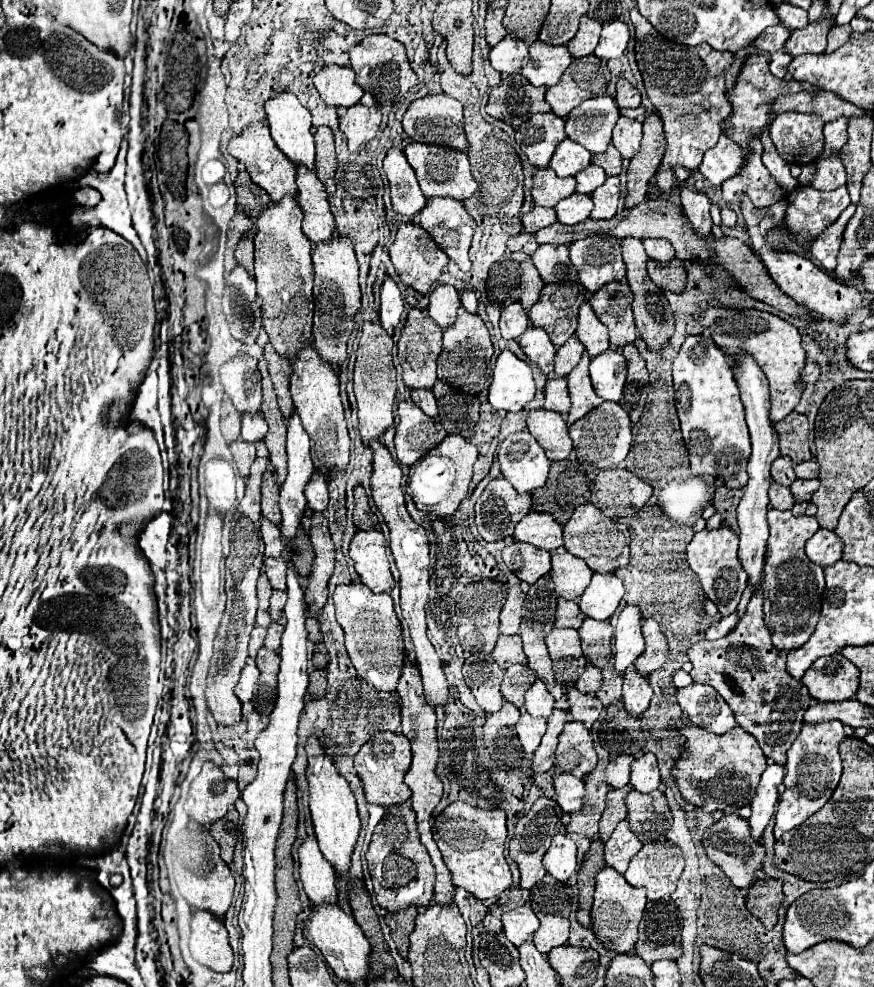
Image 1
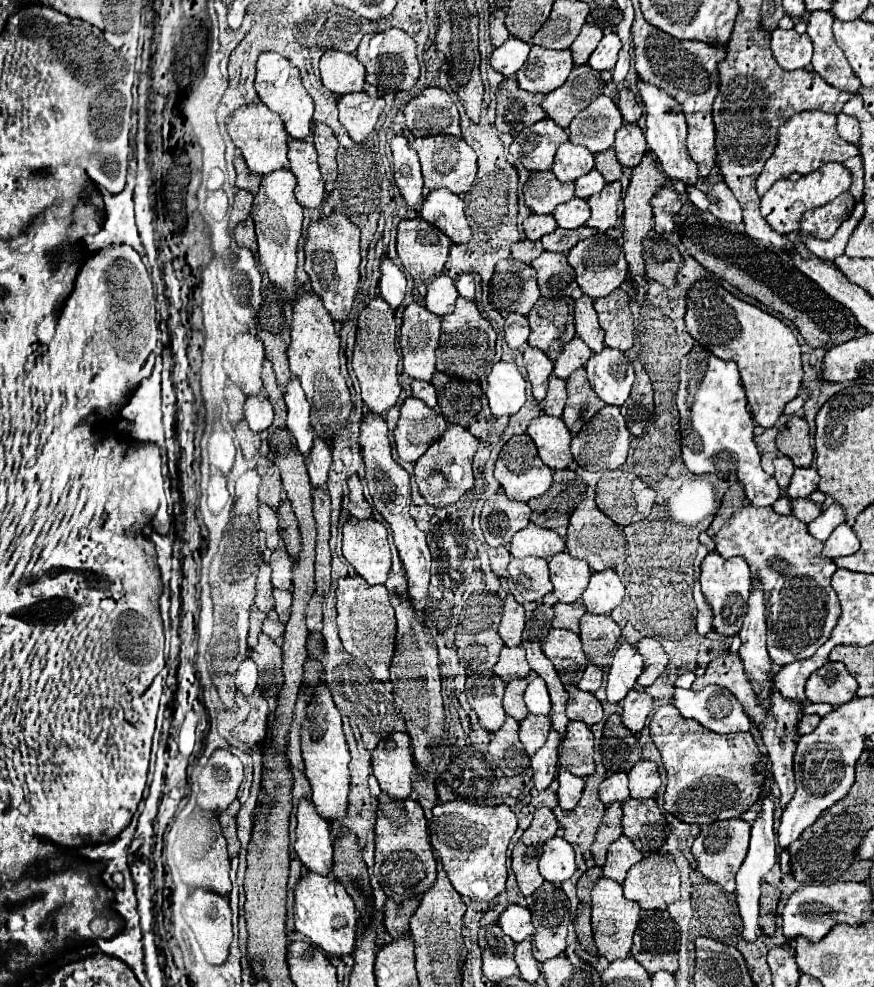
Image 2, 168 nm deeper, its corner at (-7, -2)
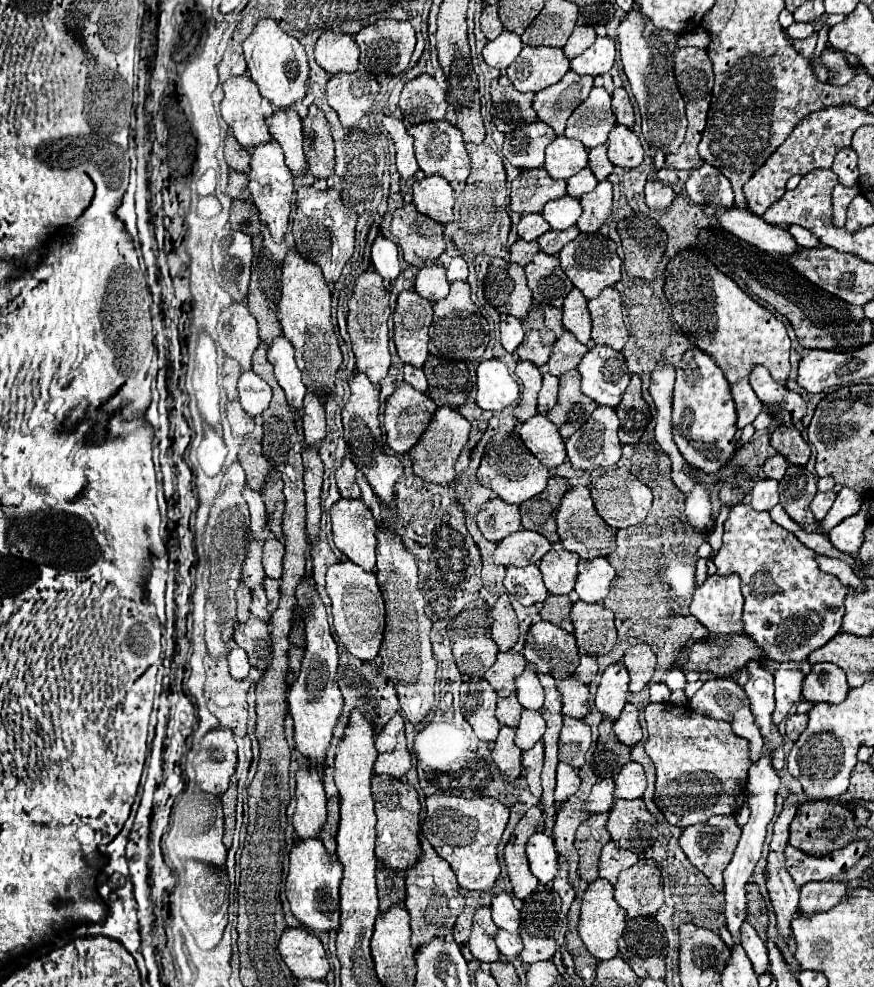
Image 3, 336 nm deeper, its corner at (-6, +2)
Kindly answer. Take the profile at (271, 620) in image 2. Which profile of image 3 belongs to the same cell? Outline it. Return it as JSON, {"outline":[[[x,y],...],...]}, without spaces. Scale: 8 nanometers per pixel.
{"outline":[[[257,585],[255,589],[251,589],[251,613],[263,621],[269,621],[269,613],[265,607],[267,607],[267,597],[263,593],[263,587]]]}

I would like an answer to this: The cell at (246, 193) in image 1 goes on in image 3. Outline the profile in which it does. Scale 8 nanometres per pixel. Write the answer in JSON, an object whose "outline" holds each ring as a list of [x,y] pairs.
{"outline":[[[227,131],[227,137],[225,137],[225,161],[235,171],[243,171],[243,173],[249,171],[251,153],[237,143],[237,139],[233,137],[231,131]]]}

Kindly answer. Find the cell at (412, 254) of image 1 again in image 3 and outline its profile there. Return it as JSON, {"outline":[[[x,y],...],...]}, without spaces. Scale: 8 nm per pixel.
{"outline":[[[407,203],[393,213],[391,233],[399,241],[403,259],[409,265],[423,267],[427,263],[435,263],[445,251],[443,225],[417,213],[413,203]]]}

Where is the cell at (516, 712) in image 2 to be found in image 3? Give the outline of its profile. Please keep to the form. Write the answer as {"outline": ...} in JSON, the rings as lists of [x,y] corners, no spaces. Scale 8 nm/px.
{"outline":[[[511,693],[509,697],[505,697],[505,699],[501,699],[501,701],[497,703],[497,713],[495,713],[495,717],[497,717],[497,721],[499,721],[501,725],[515,729],[521,711],[523,711],[523,707],[519,705],[517,695]]]}

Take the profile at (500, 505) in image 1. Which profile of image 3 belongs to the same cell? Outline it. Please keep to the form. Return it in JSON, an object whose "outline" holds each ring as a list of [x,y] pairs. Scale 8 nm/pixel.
{"outline":[[[499,497],[489,499],[477,513],[477,527],[485,539],[499,543],[521,527],[521,513],[517,505],[505,505]]]}

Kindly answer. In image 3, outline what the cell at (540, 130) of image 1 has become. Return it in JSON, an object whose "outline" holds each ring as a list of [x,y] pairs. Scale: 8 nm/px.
{"outline":[[[533,121],[505,135],[503,155],[519,169],[535,169],[545,163],[545,147],[555,139],[555,133],[543,121]]]}

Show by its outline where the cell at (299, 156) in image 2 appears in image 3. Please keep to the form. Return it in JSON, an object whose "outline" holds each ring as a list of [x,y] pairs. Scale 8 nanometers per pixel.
{"outline":[[[273,109],[273,115],[267,117],[271,137],[281,145],[285,153],[285,163],[293,175],[307,171],[305,151],[303,151],[303,131],[301,119],[295,109]]]}

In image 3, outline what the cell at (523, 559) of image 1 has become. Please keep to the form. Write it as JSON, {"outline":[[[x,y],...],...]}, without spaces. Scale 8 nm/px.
{"outline":[[[537,565],[509,567],[505,575],[505,587],[525,607],[543,603],[547,599],[547,589]]]}

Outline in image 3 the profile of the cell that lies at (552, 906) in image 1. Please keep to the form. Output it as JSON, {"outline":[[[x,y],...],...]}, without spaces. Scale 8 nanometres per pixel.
{"outline":[[[543,887],[533,891],[521,905],[519,935],[523,941],[521,961],[531,965],[535,961],[549,961],[557,951],[553,939],[553,925],[561,911],[561,899],[555,891]]]}

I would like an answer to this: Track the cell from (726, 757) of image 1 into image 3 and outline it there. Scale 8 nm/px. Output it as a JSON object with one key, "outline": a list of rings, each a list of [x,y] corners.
{"outline":[[[649,703],[645,707],[645,721],[649,739],[645,741],[645,753],[655,767],[655,805],[665,815],[665,819],[675,827],[689,827],[703,823],[713,815],[735,815],[745,803],[745,785],[749,771],[749,743],[733,735],[729,723],[711,719],[689,707],[679,707],[671,703]]]}

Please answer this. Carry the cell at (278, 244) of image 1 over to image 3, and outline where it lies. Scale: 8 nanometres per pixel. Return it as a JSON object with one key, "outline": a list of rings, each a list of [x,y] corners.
{"outline":[[[267,141],[265,145],[257,145],[257,149],[251,151],[249,191],[261,213],[261,221],[267,223],[267,227],[269,227],[271,237],[275,241],[283,241],[287,223],[289,223],[291,201],[293,201],[293,175],[289,173],[289,167],[285,165],[285,157],[283,157],[277,141]]]}

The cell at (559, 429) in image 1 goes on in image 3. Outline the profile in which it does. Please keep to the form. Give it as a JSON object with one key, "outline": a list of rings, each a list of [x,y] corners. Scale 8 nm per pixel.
{"outline":[[[535,415],[525,421],[519,429],[519,435],[525,447],[545,465],[545,467],[559,467],[565,461],[565,443],[557,431],[557,427],[545,417]]]}

